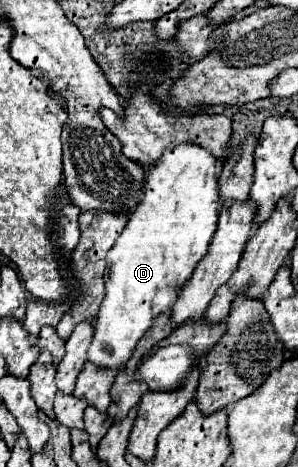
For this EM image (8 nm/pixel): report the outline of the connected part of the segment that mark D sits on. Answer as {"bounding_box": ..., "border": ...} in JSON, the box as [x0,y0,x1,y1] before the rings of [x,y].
{"bounding_box":[87,143,221,367],"border":[[[181,143],[177,147],[167,149],[153,169],[147,173],[143,185],[143,199],[137,205],[135,213],[127,221],[123,233],[119,235],[113,249],[107,253],[107,271],[105,271],[105,299],[101,303],[97,321],[95,321],[95,337],[87,351],[87,359],[101,367],[117,367],[125,365],[131,359],[131,353],[145,331],[151,327],[153,319],[167,311],[183,283],[191,277],[199,259],[207,253],[211,237],[217,229],[217,215],[221,207],[219,185],[217,179],[221,175],[221,161],[213,157],[207,149],[197,143]]]}

